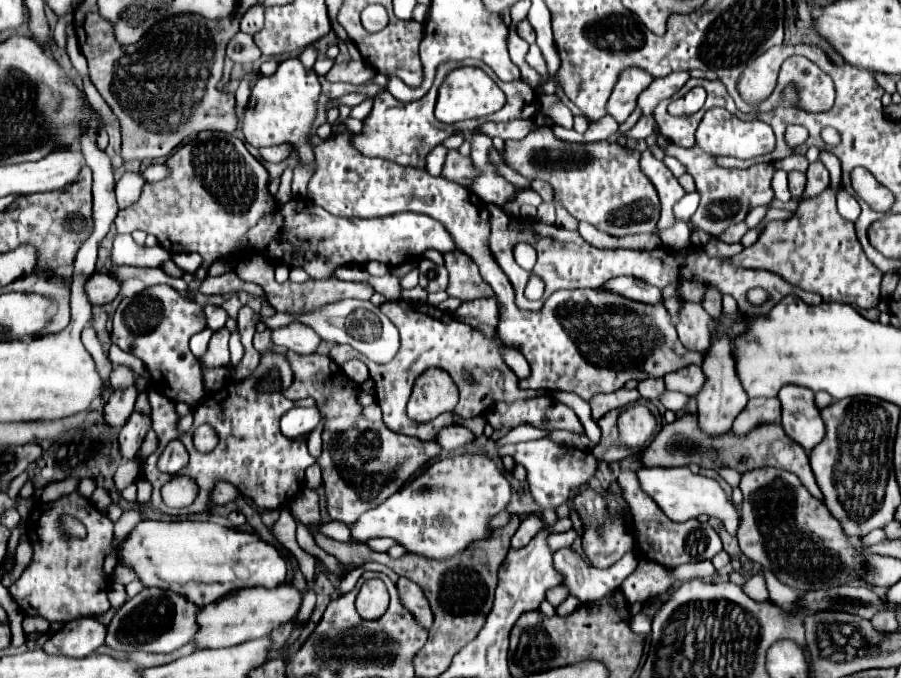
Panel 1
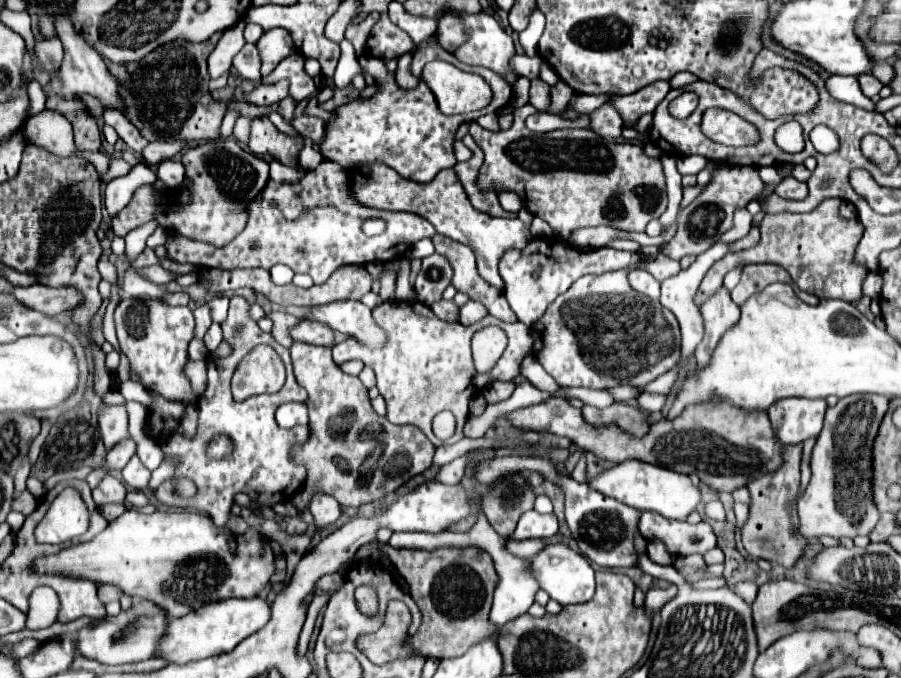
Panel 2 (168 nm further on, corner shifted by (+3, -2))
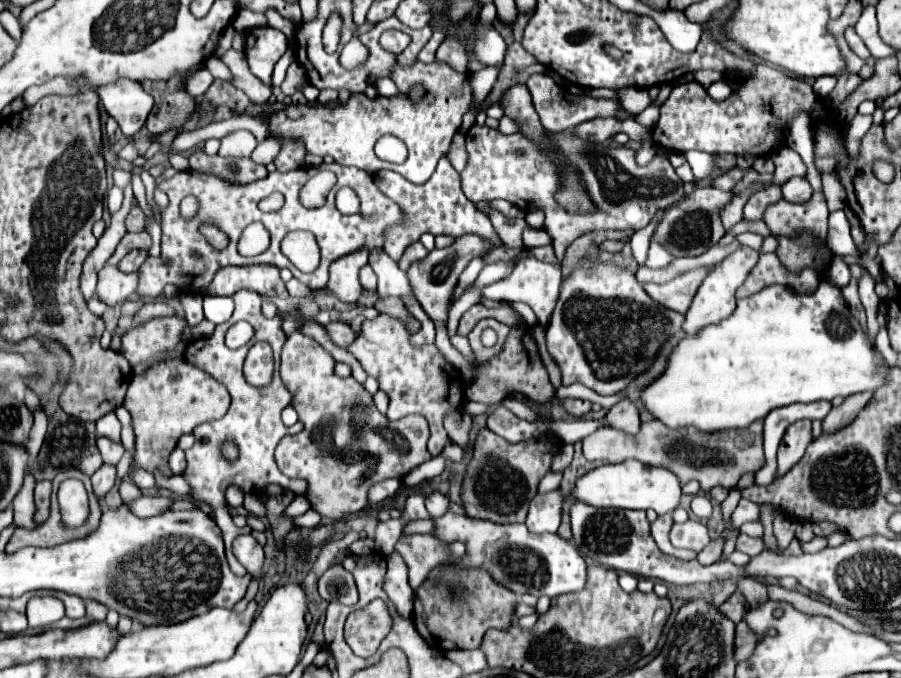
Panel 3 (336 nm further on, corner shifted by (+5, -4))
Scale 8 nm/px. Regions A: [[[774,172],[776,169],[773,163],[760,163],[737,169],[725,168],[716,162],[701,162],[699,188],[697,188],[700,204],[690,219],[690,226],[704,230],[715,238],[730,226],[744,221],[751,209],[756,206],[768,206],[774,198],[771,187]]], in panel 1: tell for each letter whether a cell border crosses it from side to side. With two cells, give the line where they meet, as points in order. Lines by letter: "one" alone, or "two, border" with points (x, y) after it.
A: one

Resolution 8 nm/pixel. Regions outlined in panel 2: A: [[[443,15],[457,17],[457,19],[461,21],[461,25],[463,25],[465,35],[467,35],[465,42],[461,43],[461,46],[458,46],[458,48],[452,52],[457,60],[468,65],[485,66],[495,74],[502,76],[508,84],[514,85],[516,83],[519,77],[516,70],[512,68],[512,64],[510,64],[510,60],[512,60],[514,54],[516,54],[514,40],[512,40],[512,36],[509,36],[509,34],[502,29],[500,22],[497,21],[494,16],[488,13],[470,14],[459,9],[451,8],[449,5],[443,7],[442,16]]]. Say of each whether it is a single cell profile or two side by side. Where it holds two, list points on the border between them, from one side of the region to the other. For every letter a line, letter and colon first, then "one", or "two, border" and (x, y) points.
A: one

